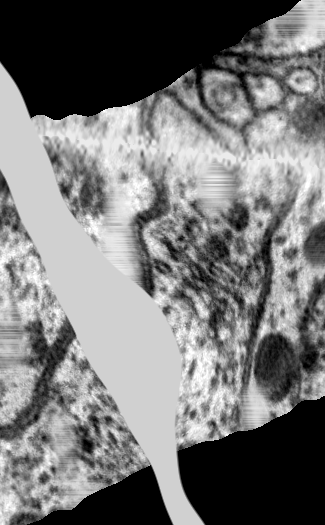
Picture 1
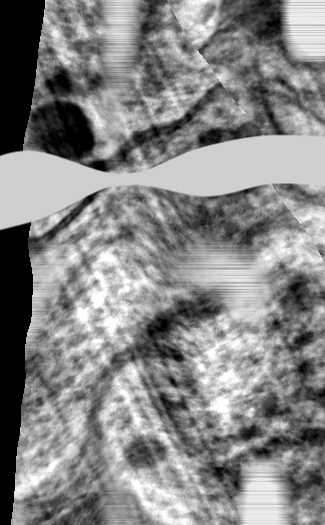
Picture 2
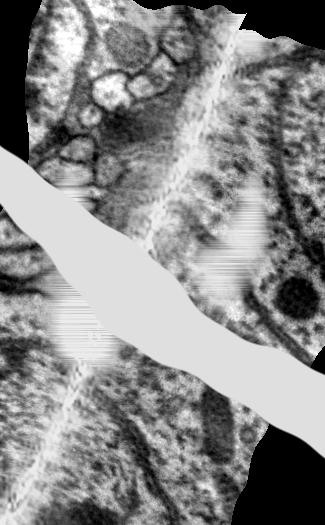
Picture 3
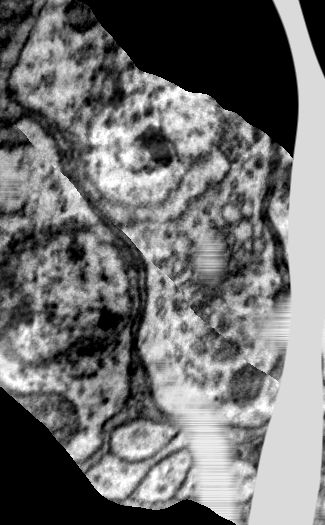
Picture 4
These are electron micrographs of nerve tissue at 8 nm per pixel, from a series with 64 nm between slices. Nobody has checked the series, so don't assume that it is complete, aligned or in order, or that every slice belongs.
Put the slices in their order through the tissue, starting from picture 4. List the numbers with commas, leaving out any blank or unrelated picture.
4, 1, 2, 3

